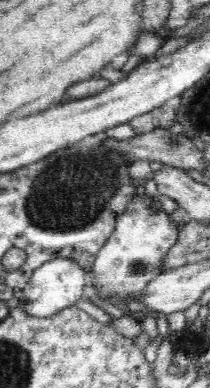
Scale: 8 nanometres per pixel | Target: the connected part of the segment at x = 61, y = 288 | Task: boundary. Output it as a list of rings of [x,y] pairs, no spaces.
[[[53,258],[32,272],[29,282],[19,291],[19,306],[31,317],[52,317],[84,298],[85,273],[85,269],[69,258]]]

